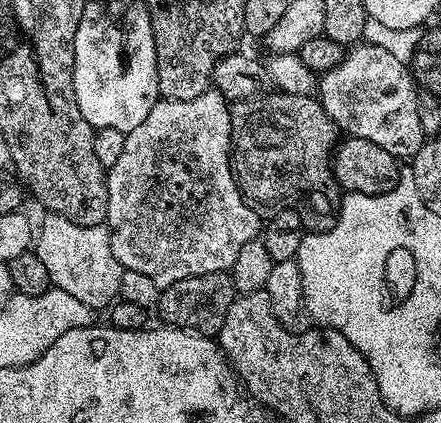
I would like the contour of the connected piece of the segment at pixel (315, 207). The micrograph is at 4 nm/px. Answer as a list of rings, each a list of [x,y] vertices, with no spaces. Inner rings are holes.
[[[266,93],[260,97],[234,102],[231,107],[231,125],[233,126],[233,149],[231,152],[233,176],[237,178],[237,188],[241,190],[248,202],[261,209],[269,207],[268,209],[273,211],[297,211],[306,224],[313,229],[324,229],[334,222],[335,216],[343,207],[343,190],[333,176],[333,153],[339,143],[339,128],[331,121],[331,117],[327,117],[327,113],[313,95]]]

